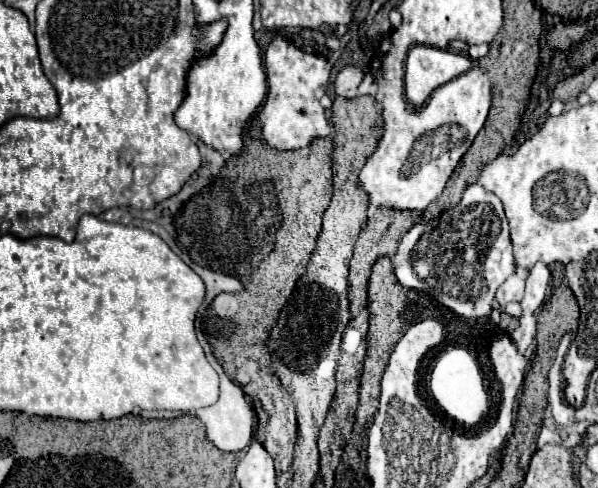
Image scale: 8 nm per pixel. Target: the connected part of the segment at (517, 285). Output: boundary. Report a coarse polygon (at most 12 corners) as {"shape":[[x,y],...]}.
{"shape":[[509,276],[497,290],[499,306],[521,302],[527,276]]}

